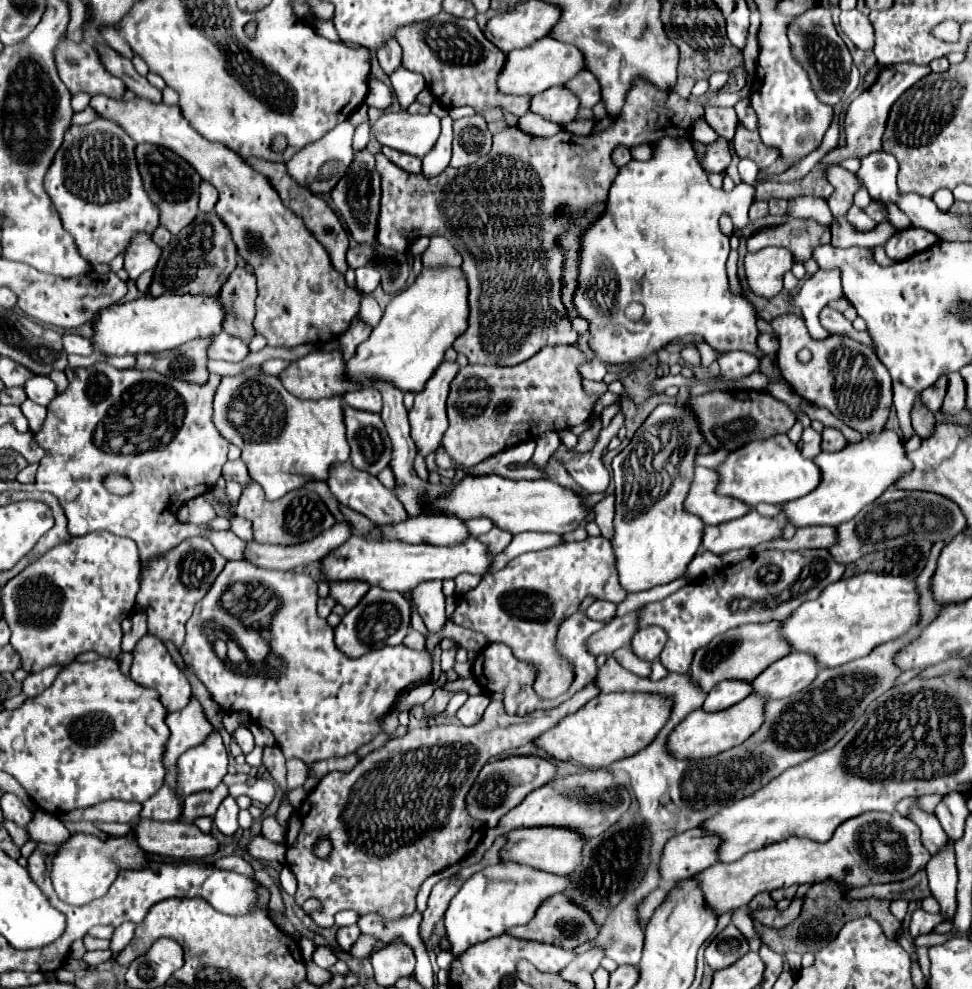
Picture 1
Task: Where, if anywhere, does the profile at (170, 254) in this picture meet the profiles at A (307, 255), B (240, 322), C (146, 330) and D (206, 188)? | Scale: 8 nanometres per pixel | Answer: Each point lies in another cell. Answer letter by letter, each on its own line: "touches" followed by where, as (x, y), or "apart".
A: touches (229, 231)
B: touches (225, 280)
C: touches (183, 294)
D: touches (206, 212)

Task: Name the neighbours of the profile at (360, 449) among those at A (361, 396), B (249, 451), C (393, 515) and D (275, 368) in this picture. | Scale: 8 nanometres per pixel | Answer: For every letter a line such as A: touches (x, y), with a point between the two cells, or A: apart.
A: touches (360, 409)
B: touches (345, 431)
C: touches (361, 469)
D: apart

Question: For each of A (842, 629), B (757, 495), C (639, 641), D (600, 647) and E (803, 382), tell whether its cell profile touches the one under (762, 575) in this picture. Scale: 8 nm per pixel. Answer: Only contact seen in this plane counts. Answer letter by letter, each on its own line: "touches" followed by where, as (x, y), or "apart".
A: touches (813, 599)
B: apart
C: touches (665, 633)
D: touches (637, 620)
E: apart

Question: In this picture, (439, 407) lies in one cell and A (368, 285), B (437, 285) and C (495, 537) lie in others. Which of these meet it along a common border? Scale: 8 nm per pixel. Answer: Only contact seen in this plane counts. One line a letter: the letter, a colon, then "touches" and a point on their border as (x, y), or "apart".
A: apart
B: touches (430, 377)
C: apart

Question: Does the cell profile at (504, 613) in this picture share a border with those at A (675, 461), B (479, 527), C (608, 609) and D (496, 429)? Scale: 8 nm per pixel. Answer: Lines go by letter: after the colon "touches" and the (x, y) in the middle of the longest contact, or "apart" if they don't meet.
A: touches (616, 568)
B: apart
C: touches (607, 600)
D: apart

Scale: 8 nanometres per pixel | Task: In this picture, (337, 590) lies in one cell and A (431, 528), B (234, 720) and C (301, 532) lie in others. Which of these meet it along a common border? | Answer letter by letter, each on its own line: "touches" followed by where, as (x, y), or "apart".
A: apart
B: apart
C: apart

